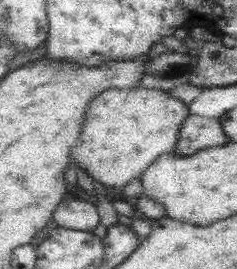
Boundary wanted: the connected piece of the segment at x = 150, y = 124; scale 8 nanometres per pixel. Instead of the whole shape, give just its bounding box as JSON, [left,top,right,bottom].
[72,88,190,187]

